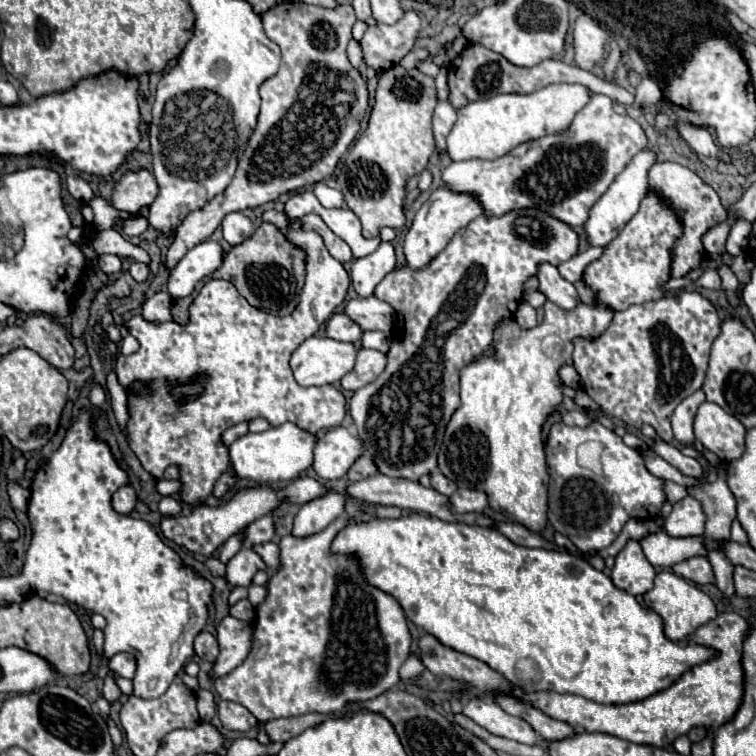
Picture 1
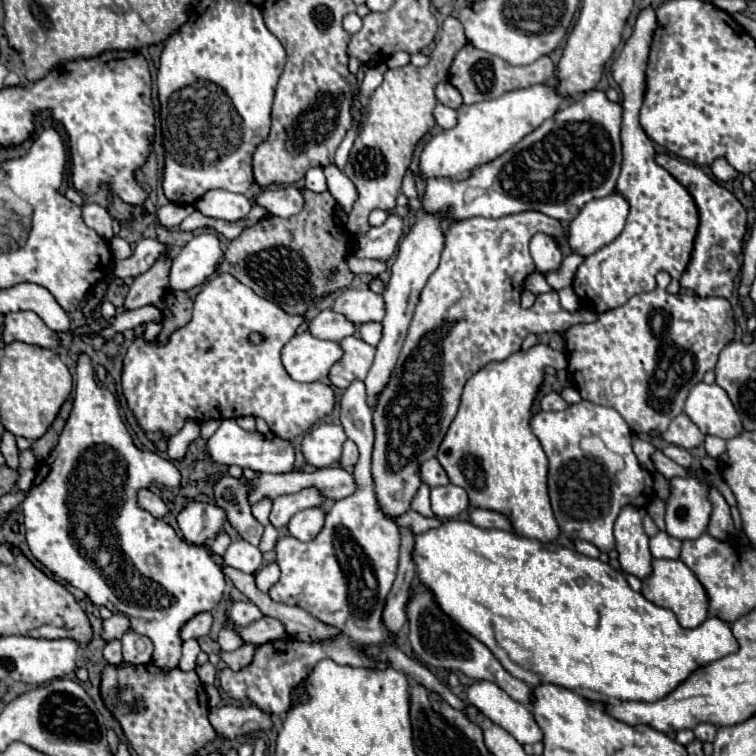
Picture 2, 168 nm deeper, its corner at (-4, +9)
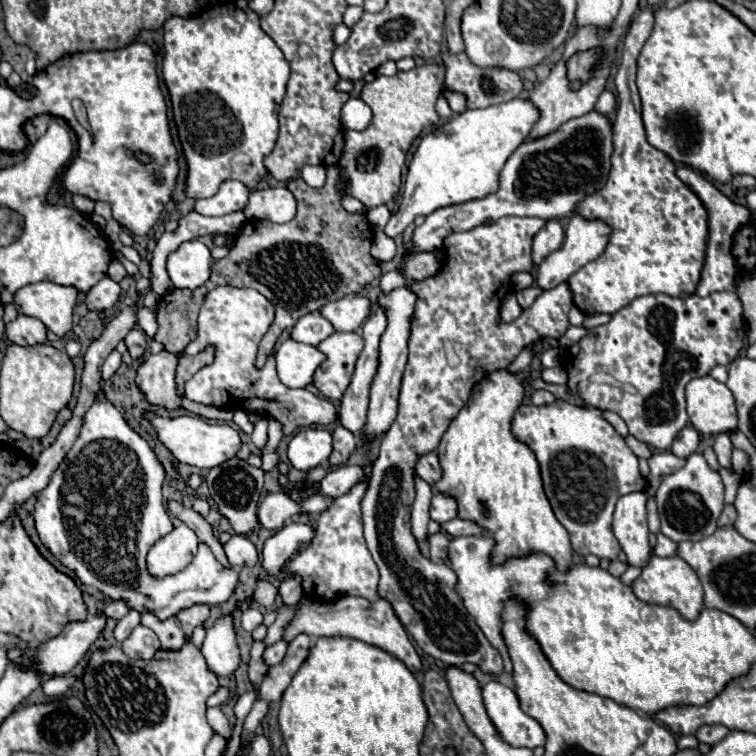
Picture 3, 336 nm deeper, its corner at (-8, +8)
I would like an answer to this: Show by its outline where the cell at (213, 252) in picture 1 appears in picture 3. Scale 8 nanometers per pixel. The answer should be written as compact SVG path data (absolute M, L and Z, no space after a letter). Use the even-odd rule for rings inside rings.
M190 240L168 256L166 270L176 288L196 288L208 280L210 264L210 248L200 240Z

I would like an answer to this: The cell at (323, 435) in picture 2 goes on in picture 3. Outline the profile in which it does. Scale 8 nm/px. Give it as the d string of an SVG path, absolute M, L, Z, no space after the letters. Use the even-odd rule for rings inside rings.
M306 428L292 434L288 444L288 462L302 472L326 462L332 452L332 434L324 428Z

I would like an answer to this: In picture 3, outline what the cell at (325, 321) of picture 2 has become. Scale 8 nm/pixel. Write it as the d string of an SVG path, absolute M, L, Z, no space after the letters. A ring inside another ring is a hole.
M310 312L302 316L290 330L292 340L302 342L302 344L312 344L312 346L316 346L318 340L324 340L330 334L334 334L332 324L326 318L318 316L318 312Z

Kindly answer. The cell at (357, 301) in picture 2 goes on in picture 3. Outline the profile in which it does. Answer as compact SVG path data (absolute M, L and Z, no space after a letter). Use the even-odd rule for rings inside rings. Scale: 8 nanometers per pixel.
M358 294L346 296L324 304L320 314L334 326L336 332L356 332L370 314L370 300Z

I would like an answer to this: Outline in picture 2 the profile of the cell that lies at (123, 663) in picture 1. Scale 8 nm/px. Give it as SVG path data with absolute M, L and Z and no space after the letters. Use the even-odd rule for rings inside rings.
M128 631L122 637L122 655L126 663L146 665L150 663L150 657L152 657L152 643L144 635Z

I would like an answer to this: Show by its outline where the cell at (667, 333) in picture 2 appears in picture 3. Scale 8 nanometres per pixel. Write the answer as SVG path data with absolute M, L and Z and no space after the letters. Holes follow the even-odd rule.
M714 292L706 298L648 294L632 300L618 310L604 326L590 328L588 334L566 352L568 388L588 406L616 412L628 426L628 432L656 450L668 450L678 432L688 424L684 388L694 376L706 376L714 366L728 366L744 346L742 302L736 292Z

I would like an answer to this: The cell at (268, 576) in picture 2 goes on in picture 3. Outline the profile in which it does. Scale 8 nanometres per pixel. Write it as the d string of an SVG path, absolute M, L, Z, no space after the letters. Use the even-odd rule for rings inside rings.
M260 580L256 590L254 590L254 600L264 606L264 608L270 608L274 604L274 598L276 598L278 590L268 582L268 580Z

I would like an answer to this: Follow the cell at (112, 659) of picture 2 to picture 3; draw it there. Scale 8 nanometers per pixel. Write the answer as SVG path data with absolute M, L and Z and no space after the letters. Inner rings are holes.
M130 610L118 624L116 624L116 628L114 628L114 638L118 640L118 642L122 642L122 640L126 640L126 636L140 624L140 612L138 610Z

